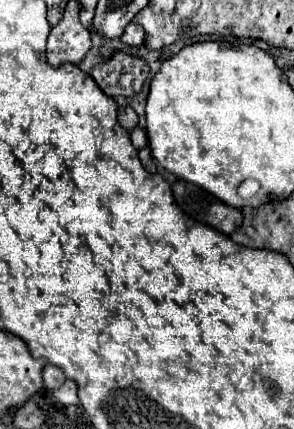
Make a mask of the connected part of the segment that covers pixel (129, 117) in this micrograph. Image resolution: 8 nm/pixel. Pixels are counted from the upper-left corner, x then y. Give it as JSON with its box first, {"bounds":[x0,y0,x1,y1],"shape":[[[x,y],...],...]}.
{"bounds":[118,108,138,132],"shape":[[[120,108],[118,110],[118,122],[122,124],[124,130],[132,132],[138,126],[138,116],[136,116],[136,112],[132,108]]]}

